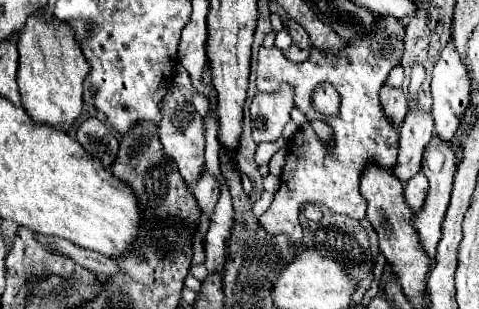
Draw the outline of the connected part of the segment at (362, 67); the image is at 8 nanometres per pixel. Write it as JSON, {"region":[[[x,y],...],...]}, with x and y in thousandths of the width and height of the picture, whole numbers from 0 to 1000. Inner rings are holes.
{"region":[[[783,55],[783,87],[770,107],[770,126],[737,126],[724,139],[724,152],[695,178],[691,165],[670,165],[649,152],[649,172],[641,184],[641,197],[633,204],[608,204],[599,191],[591,191],[591,178],[582,178],[582,191],[553,191],[553,210],[541,210],[541,236],[537,236],[537,288],[545,301],[570,301],[582,294],[587,275],[603,275],[616,294],[616,346],[624,346],[645,385],[666,385],[674,398],[683,398],[695,417],[695,482],[678,476],[674,456],[662,443],[662,430],[653,421],[649,395],[643,392],[628,408],[610,447],[601,456],[599,528],[591,540],[591,566],[587,566],[587,605],[574,625],[574,644],[566,657],[566,670],[541,702],[545,728],[570,754],[599,754],[608,767],[608,780],[616,786],[622,806],[630,799],[633,741],[624,731],[624,702],[628,670],[637,670],[637,657],[662,657],[662,663],[678,663],[687,670],[695,689],[716,689],[729,696],[733,709],[758,709],[762,702],[762,676],[766,676],[766,650],[758,644],[754,618],[749,618],[749,579],[762,553],[762,540],[770,528],[791,534],[791,540],[808,540],[816,547],[829,521],[829,456],[833,456],[833,430],[829,417],[800,379],[800,359],[791,346],[791,288],[800,275],[800,262],[808,256],[812,230],[829,210],[837,210],[837,184],[841,184],[841,120],[846,120],[846,81],[841,68],[825,61],[825,55]],[[666,269],[695,269],[695,282],[704,288],[704,301],[712,307],[712,359],[699,385],[678,385],[670,366],[662,366],[649,340],[649,307],[658,294],[658,282]]]}

